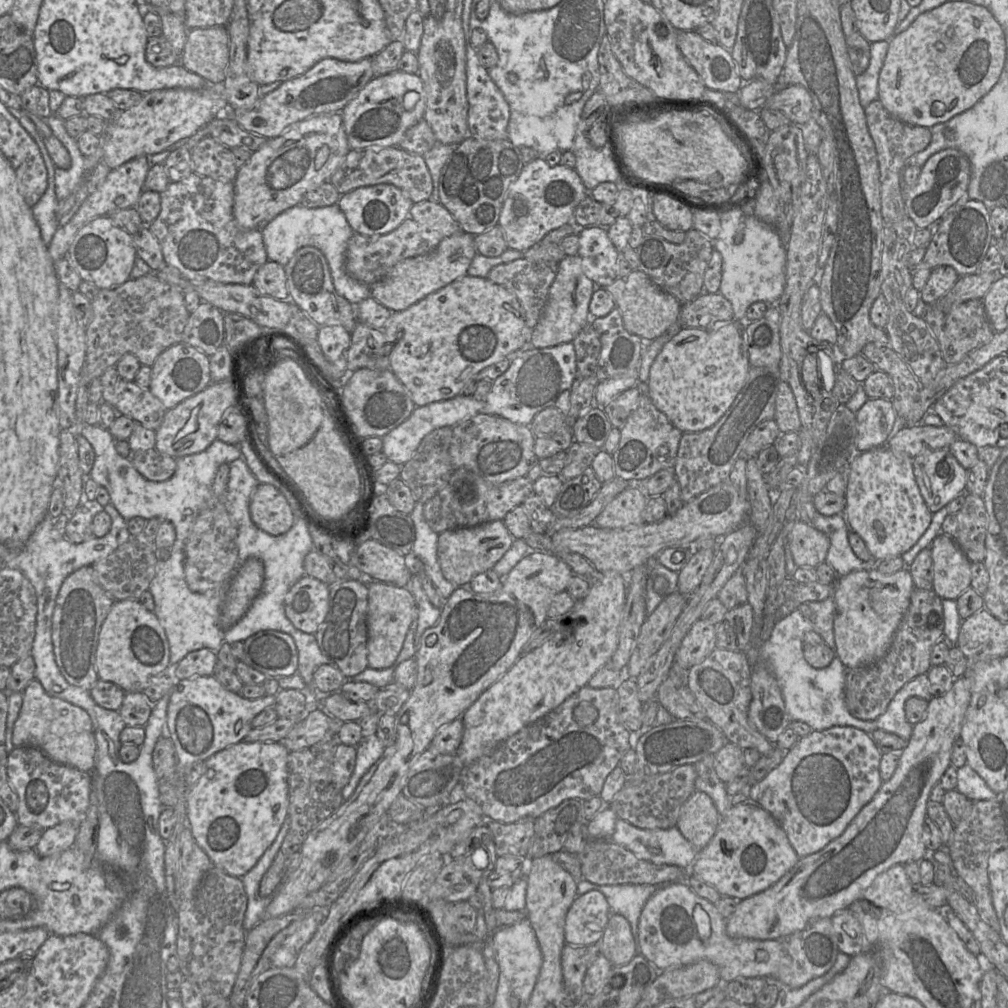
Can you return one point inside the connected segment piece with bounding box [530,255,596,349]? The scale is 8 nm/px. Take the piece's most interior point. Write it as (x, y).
(566, 312)

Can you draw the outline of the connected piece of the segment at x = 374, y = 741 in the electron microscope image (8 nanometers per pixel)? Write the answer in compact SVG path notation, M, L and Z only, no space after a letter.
M376 735L363 738L356 746L356 764L348 784L342 789L342 797L348 800L361 778L382 757L385 747Z

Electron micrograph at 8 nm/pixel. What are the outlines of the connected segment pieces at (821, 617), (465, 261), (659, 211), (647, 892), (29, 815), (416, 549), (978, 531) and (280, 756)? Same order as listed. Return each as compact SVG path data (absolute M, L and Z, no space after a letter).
M832 597L823 601L807 602L813 612L813 618L807 620L796 609L779 621L771 635L759 648L750 645L746 650L751 666L761 662L776 678L782 692L786 711L791 721L800 721L809 725L814 731L823 731L834 726L851 726L871 734L877 729L876 720L861 720L852 716L844 701L844 685L846 667L838 657L825 668L816 669L810 666L803 655L803 636L806 632L818 633L824 643L836 650L833 623L835 602Z
M460 231L443 238L432 251L395 264L380 280L370 285L370 295L392 312L403 311L427 295L467 275L476 253L474 235Z
M653 193L653 212L667 229L687 232L693 228L693 211L681 201L664 193Z
M580 879L577 883L577 896L583 895L591 890L601 892L607 899L611 914L620 914L629 922L639 952L639 917L645 903L661 886L663 885L597 885Z
M33 746L15 747L8 755L7 775L9 783L19 798L16 818L19 826L48 829L61 822L82 822L91 804L92 773L58 764Z
M416 502L410 514L415 527L415 541L409 559L420 561L423 564L425 573L444 599L448 599L459 587L471 591L469 583L457 586L443 576L437 557L439 533L433 531L426 522L423 515L423 505Z
M966 494L961 509L949 514L943 521L941 533L951 537L971 563L984 563L988 523L989 517L982 496Z
M247 742L230 745L205 760L205 772L189 789L187 816L196 843L206 852L214 866L226 873L243 877L276 839L288 816L289 750L277 742Z

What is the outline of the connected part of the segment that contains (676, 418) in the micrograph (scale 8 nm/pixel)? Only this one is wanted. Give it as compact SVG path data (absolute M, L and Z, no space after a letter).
M747 321L716 322L707 328L681 328L664 344L651 365L648 397L682 433L711 428L743 388L750 363Z

